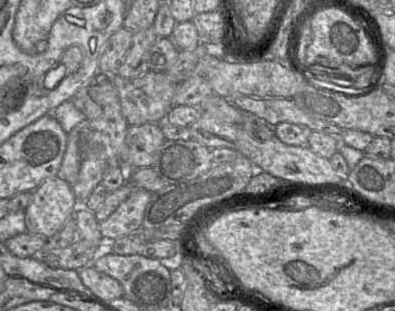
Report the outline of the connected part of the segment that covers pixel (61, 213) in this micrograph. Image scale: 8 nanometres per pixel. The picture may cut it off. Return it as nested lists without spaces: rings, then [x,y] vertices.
[[[58,176],[47,178],[32,192],[32,199],[24,210],[26,231],[49,239],[62,229],[70,217],[74,216],[77,208],[78,201],[72,187]]]

